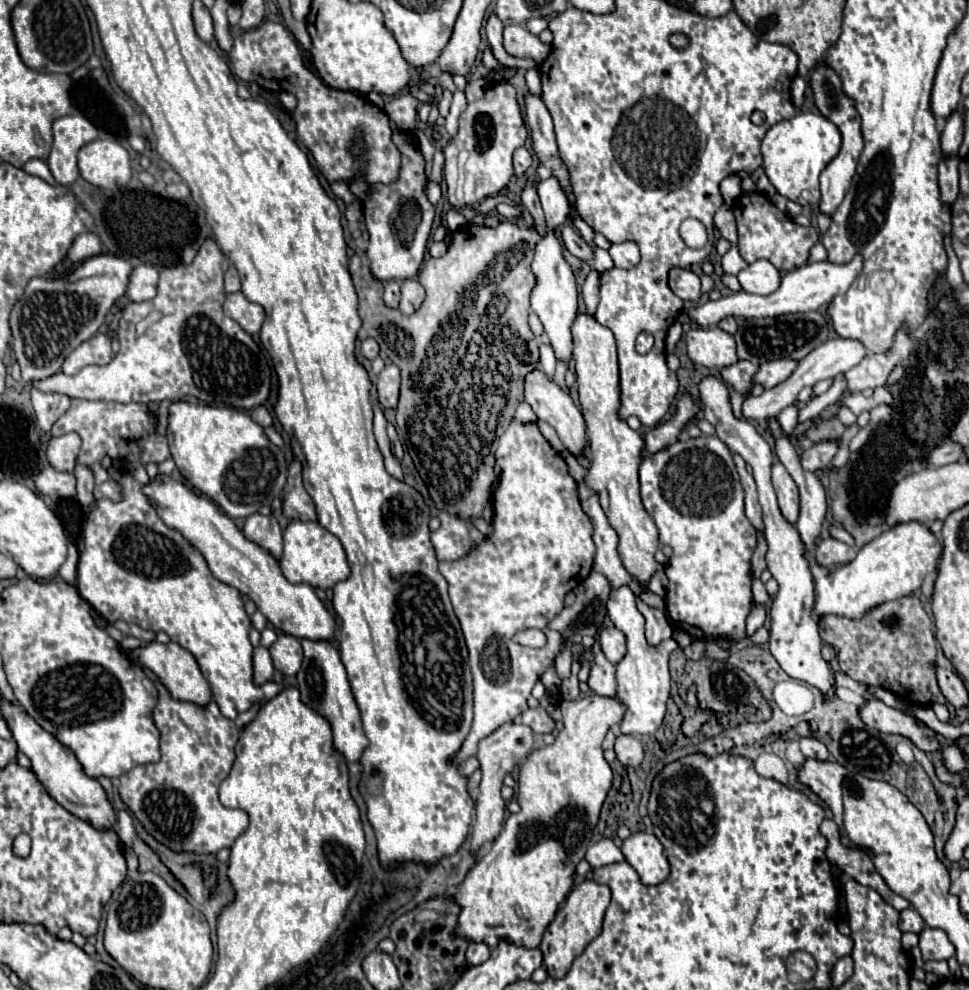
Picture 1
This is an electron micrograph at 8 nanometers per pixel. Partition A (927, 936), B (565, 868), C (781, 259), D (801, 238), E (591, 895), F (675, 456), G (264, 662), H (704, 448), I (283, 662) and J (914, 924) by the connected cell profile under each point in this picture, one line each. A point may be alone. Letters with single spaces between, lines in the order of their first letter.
A
B
C D
E
F H
G
I
J

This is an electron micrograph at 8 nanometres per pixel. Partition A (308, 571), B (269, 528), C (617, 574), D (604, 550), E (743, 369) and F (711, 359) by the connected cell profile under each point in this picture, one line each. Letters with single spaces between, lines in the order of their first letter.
A
B
C D
E
F

